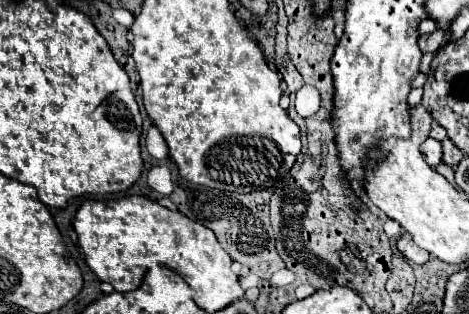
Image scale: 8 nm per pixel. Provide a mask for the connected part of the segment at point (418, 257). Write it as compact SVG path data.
M403 232L403 234L399 236L399 240L397 240L395 246L397 246L397 250L399 250L407 260L411 260L411 262L423 264L423 262L427 262L427 260L431 258L431 254L429 254L427 250L421 250L421 248L409 238L407 232Z

